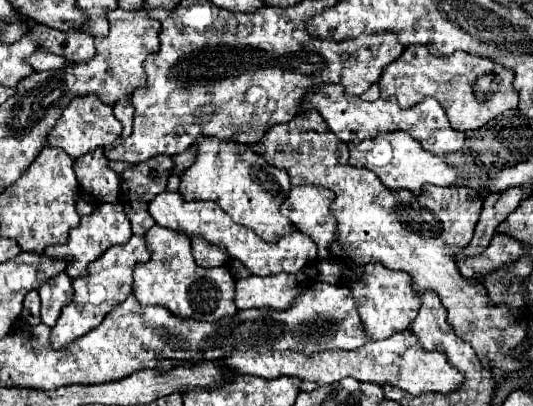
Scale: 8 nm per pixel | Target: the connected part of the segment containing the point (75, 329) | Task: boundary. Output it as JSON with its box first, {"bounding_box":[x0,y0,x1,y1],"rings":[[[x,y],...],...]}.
{"bounding_box":[51,236,149,348],"rings":[[[131,236],[125,244],[111,246],[101,258],[89,264],[89,274],[73,280],[75,298],[61,310],[57,324],[51,328],[51,344],[53,348],[63,348],[69,342],[81,338],[95,326],[103,322],[103,318],[115,308],[115,304],[125,302],[129,292],[133,290],[133,268],[149,260],[149,250],[145,244],[145,236]]]}

